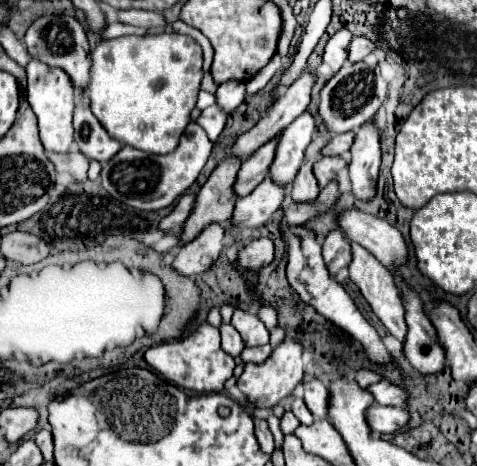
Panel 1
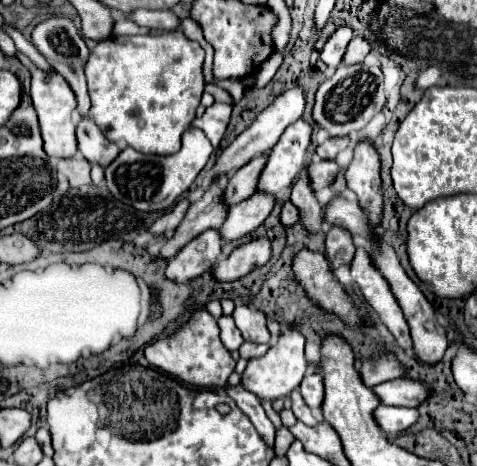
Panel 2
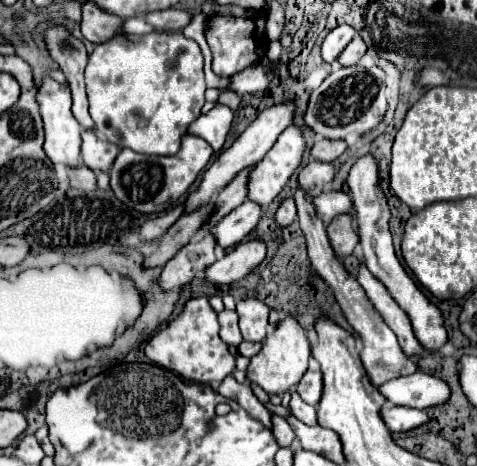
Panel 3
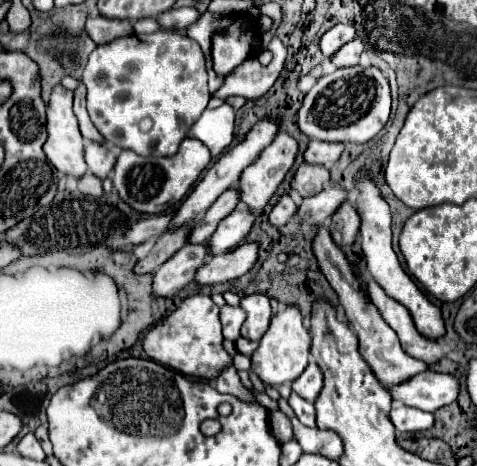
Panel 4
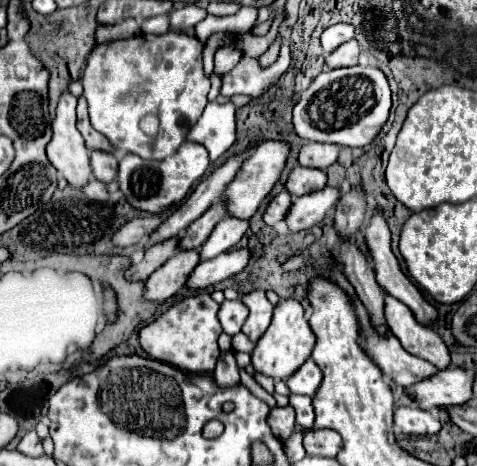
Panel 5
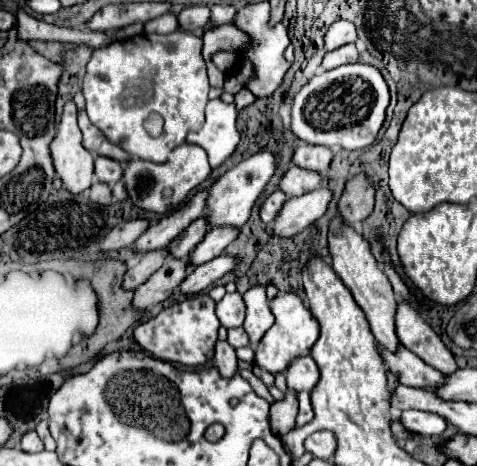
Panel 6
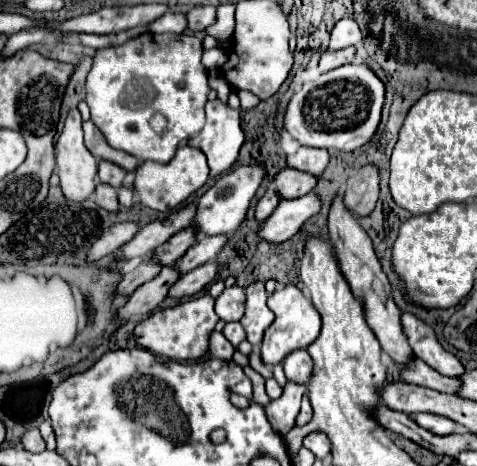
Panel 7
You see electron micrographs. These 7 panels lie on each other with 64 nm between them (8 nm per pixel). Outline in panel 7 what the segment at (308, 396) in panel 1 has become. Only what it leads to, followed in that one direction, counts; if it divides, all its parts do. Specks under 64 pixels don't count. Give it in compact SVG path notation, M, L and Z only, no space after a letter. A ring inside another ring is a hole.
M306 350L292 352L292 356L288 356L288 360L284 360L282 366L284 366L284 374L286 374L288 382L302 384L302 386L310 384L314 362Z

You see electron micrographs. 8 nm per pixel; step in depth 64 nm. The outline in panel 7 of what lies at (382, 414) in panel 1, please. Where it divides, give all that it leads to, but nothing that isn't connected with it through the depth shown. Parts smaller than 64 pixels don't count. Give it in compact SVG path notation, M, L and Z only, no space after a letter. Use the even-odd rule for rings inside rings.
M412 414L410 418L412 418L418 426L426 428L426 430L432 432L432 434L444 436L444 434L454 434L454 432L458 432L458 426L456 426L452 420L444 418L444 416L436 416L436 414Z

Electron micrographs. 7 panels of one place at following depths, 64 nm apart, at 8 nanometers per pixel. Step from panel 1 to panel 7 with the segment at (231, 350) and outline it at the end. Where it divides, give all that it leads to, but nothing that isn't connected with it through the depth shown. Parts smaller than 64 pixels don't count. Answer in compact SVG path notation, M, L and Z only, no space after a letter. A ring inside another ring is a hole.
M238 286L226 288L218 298L216 298L216 314L220 316L220 320L228 322L238 322L244 316L244 290Z

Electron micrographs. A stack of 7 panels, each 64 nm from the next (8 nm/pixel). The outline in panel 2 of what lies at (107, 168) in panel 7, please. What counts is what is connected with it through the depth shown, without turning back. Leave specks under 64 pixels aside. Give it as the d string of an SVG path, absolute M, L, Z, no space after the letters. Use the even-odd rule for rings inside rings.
M82 116L78 120L76 138L78 138L78 150L88 162L108 166L120 154L120 148L114 142L106 140L102 130L92 122L90 116Z

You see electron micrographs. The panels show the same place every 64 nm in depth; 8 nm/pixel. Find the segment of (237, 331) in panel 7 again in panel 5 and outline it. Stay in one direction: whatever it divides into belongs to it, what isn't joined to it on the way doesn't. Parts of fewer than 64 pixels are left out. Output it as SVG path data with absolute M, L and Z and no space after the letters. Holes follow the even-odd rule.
M240 332L238 336L234 336L234 338L232 338L232 348L234 348L236 352L248 352L248 354L250 354L250 352L254 350L254 346L256 346L256 344L254 344L254 342L250 342L250 340L248 340L248 336L244 336L242 332Z

